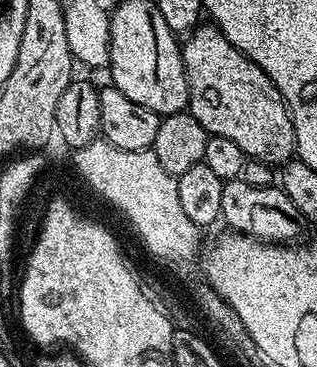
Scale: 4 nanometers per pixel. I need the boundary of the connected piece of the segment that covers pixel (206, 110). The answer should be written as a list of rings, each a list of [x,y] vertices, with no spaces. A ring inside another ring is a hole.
[[[200,25],[182,40],[183,68],[189,85],[189,110],[208,135],[234,141],[249,159],[282,165],[295,155],[295,130],[291,111],[269,77],[245,53],[241,53],[214,25]]]

